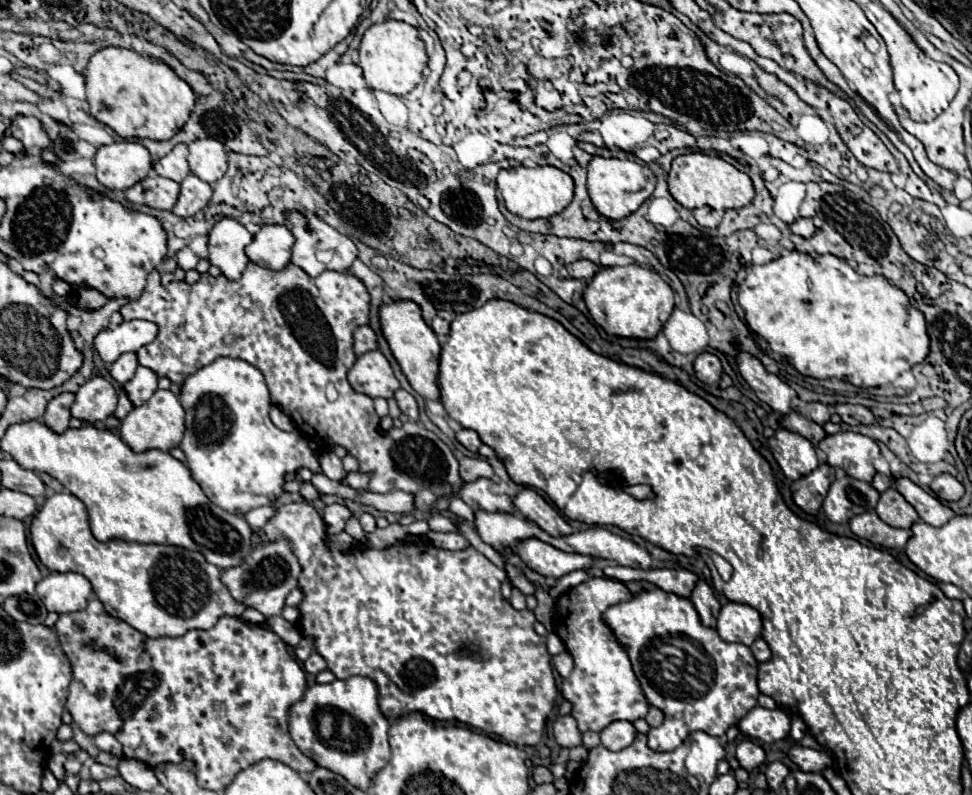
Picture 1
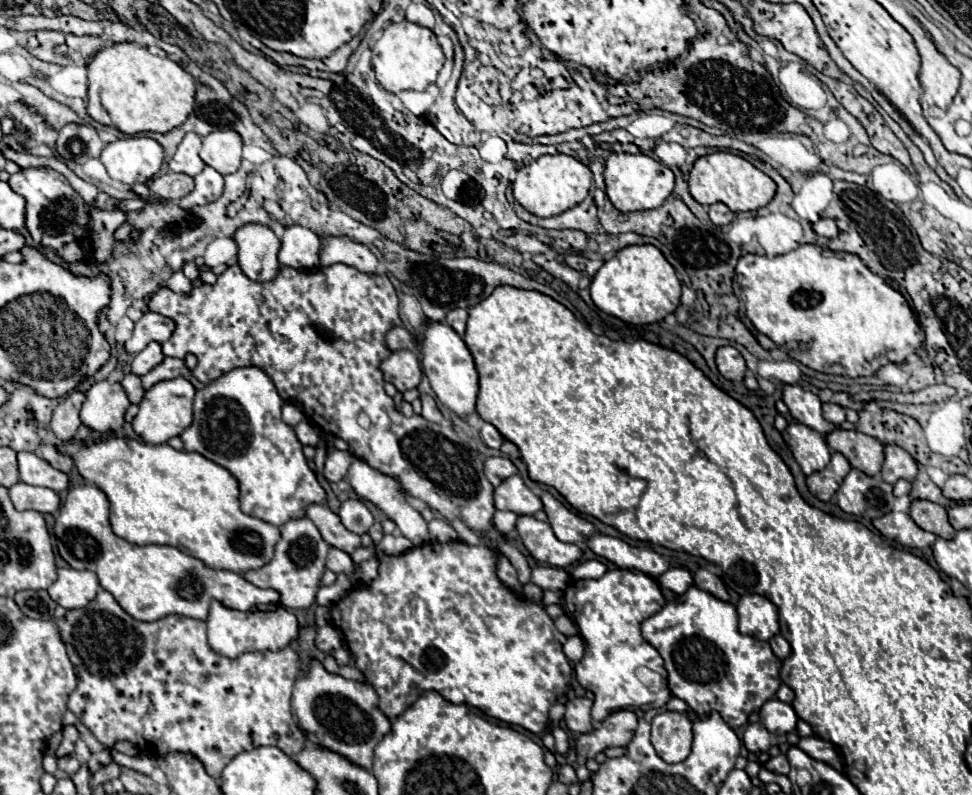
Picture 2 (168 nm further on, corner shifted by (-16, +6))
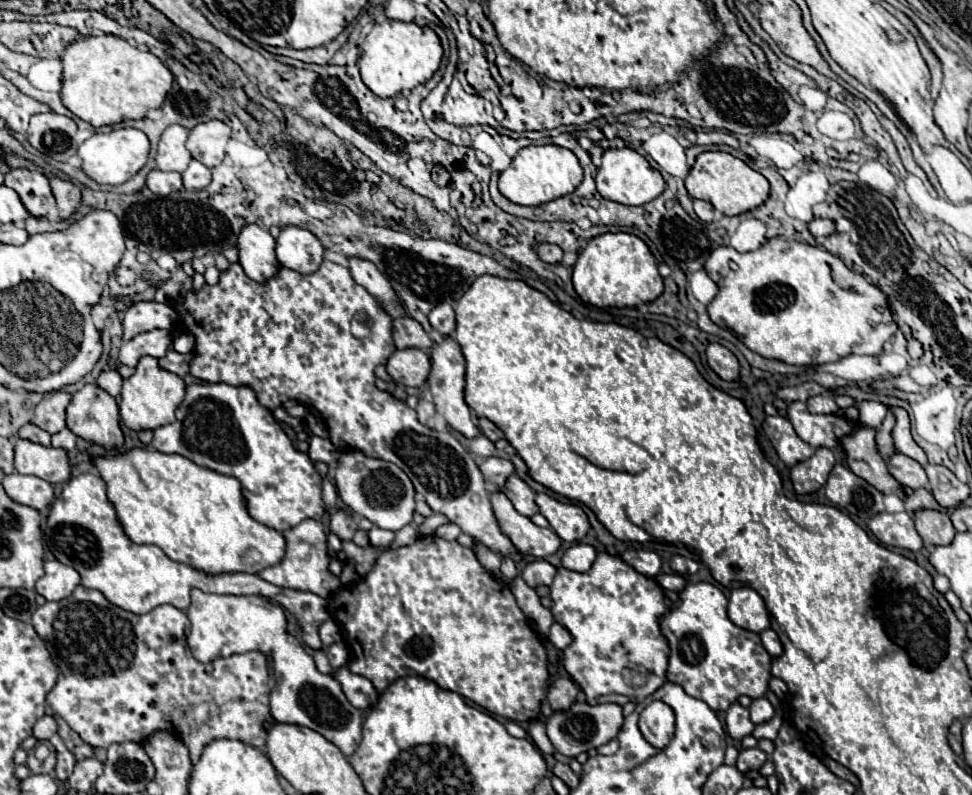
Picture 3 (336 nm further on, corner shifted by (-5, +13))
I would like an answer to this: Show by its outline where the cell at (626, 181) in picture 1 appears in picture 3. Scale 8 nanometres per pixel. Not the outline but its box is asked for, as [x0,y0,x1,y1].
[595,147,665,205]

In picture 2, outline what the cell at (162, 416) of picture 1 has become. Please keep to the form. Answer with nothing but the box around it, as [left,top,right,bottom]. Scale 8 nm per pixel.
[132,378,196,444]

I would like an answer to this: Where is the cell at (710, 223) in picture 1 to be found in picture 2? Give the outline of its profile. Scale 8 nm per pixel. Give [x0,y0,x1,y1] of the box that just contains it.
[708,202,736,226]

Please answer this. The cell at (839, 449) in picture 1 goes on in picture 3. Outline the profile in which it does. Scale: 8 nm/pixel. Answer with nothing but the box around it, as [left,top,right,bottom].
[887,453,927,489]

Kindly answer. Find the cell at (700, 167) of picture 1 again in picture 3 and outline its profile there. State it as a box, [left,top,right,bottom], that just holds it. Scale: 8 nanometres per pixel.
[685,151,769,215]

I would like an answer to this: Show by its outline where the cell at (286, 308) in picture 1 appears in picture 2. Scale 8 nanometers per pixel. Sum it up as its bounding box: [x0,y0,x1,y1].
[148,264,494,532]

